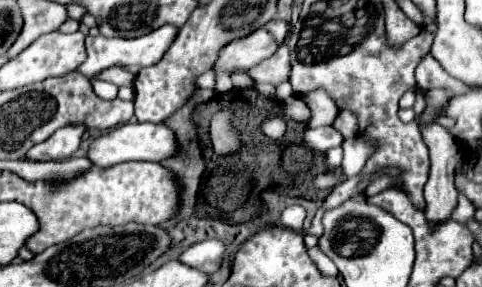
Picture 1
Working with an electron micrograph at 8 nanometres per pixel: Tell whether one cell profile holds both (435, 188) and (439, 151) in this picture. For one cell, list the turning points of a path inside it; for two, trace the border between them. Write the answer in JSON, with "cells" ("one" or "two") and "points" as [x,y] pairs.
{"cells":"one","points":[[435,170]]}

